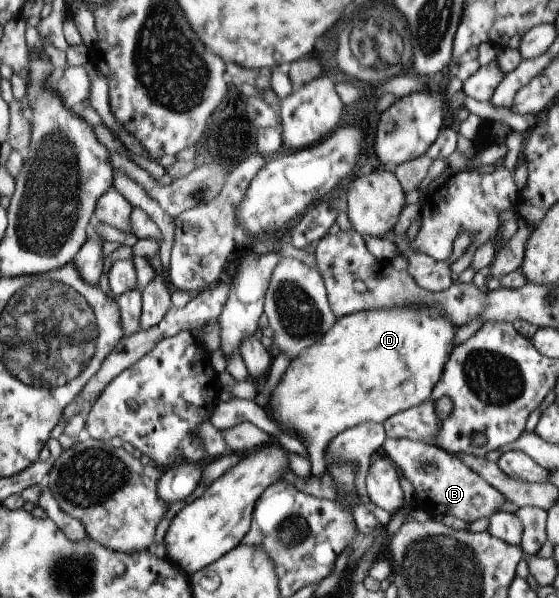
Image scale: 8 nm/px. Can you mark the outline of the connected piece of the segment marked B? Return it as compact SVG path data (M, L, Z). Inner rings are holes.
M386 438L381 445L385 457L402 471L413 487L415 504L431 511L434 518L454 515L466 523L489 518L505 502L504 496L471 471L455 455L426 442L408 438Z

